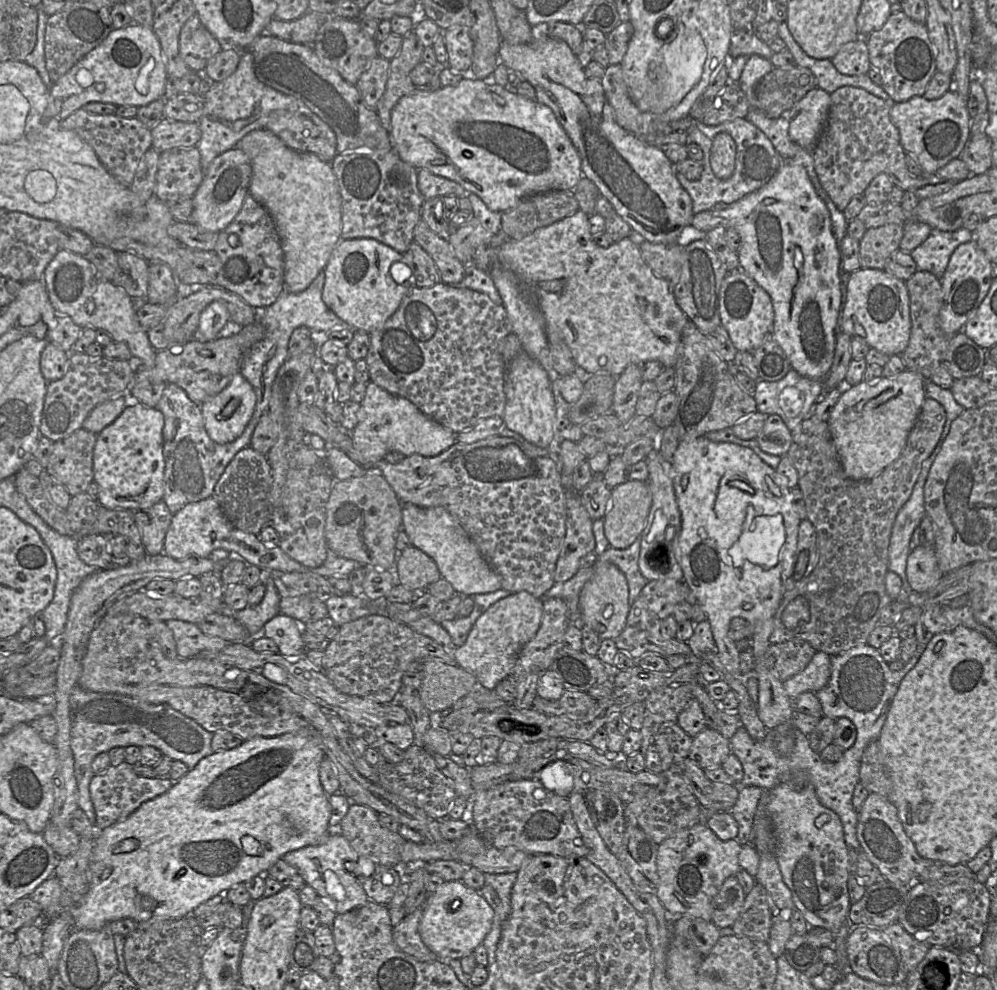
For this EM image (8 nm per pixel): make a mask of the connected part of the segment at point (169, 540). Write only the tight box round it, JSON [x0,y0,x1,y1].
[163,495,310,572]

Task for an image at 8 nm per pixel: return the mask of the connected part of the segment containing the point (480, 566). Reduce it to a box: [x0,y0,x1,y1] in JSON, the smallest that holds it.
[402,503,502,596]

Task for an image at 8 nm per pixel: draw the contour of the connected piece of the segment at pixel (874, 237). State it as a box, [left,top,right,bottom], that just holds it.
[860,224,904,269]

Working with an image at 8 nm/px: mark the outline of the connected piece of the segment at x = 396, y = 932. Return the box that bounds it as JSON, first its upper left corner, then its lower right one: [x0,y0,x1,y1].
[392,907,438,962]

